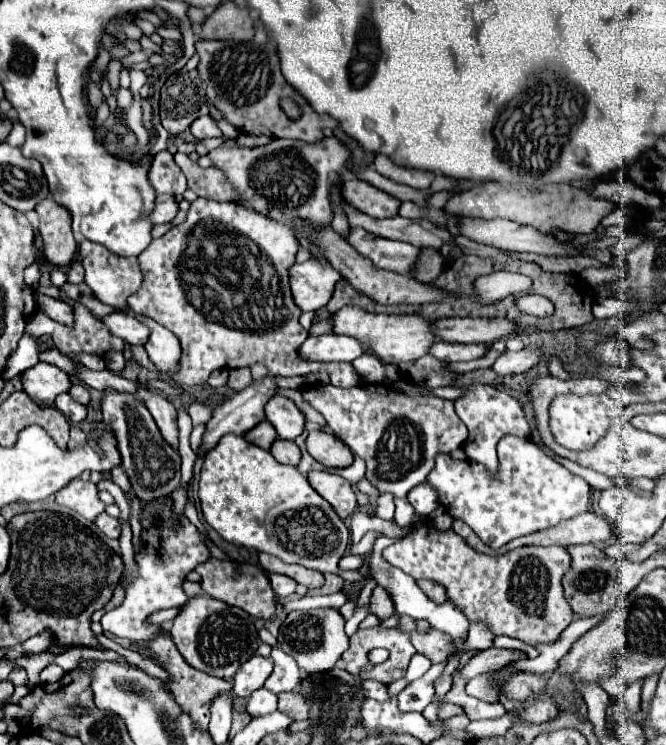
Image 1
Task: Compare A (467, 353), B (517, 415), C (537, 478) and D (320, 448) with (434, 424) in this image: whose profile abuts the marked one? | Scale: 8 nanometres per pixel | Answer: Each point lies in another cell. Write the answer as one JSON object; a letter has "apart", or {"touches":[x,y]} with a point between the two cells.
{"A":"apart","B":{"touches":[461,421]},"C":{"touches":[434,464]},"D":{"touches":[344,443]}}

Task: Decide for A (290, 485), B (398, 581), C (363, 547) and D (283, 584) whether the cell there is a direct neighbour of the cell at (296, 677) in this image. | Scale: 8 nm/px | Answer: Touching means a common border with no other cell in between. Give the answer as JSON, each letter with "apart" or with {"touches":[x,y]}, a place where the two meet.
{"A":"apart","B":"apart","C":"apart","D":"apart"}

